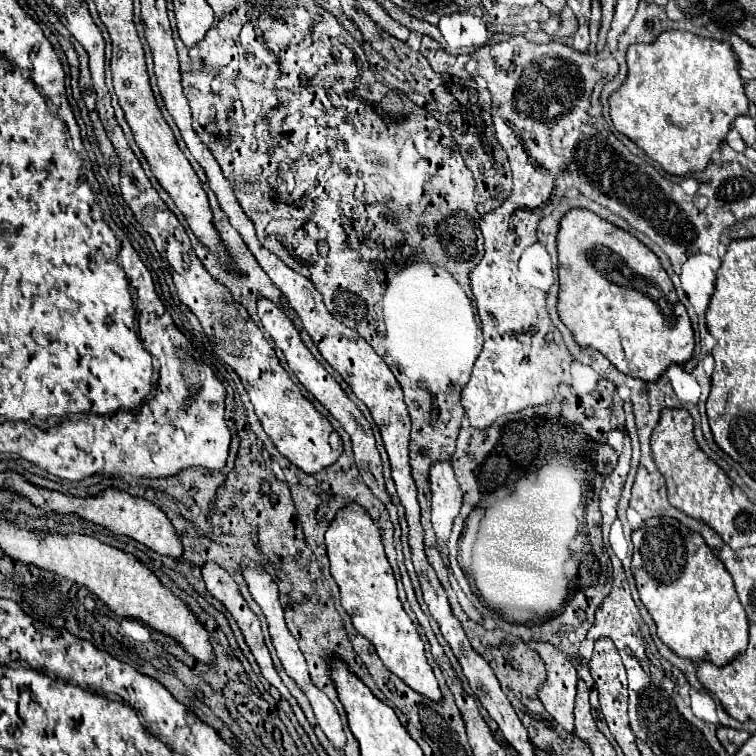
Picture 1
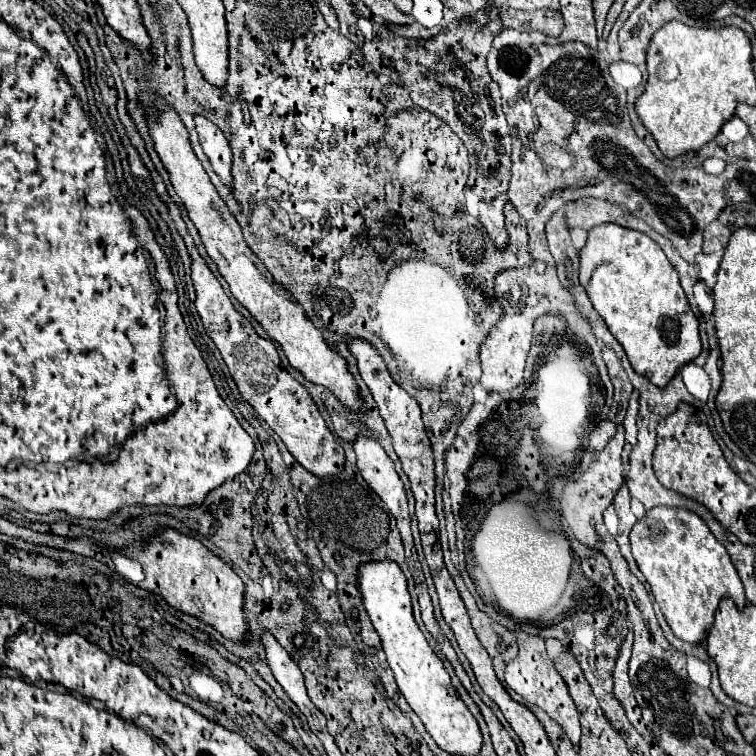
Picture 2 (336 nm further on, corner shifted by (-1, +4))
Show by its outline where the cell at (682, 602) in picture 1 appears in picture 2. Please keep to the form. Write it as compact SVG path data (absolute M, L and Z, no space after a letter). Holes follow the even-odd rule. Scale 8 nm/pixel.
M657 506L649 510L633 526L631 552L667 624L683 642L699 644L707 636L723 596L733 598L737 608L745 606L745 590L727 550L709 532L707 524L687 508Z

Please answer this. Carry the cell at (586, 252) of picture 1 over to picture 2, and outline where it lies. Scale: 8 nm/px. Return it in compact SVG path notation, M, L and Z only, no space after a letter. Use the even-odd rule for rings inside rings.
M603 224L589 230L587 244L581 248L579 282L585 286L595 310L603 316L613 336L625 348L631 366L655 386L665 386L681 366L693 362L701 352L699 320L693 314L687 296L679 284L677 270L661 248L645 234L615 224Z

